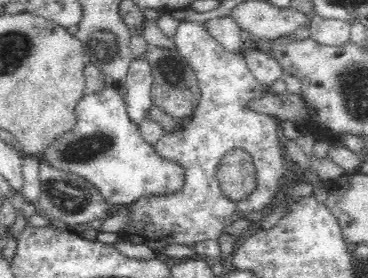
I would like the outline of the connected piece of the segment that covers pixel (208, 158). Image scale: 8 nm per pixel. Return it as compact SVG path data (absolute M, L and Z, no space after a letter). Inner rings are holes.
M183 21L180 23L174 23L169 28L169 32L172 35L173 42L175 43L175 50L190 64L190 67L196 72L197 79L199 80L199 87L201 90L201 97L200 102L197 104L197 107L195 108L195 111L193 112L193 117L190 118L190 121L184 122L184 126L177 132L172 133L169 135L164 135L163 138L158 141L158 144L155 146L156 152L158 153L158 156L164 160L168 160L168 162L172 163L179 163L181 168L184 170L184 185L174 193L171 194L158 194L158 195L149 195L144 196L140 198L138 201L131 203L130 205L126 205L126 208L129 208L131 211L131 218L130 223L126 228L118 232L119 239L122 239L124 241L129 241L130 243L142 243L142 245L147 245L152 249L155 253L162 253L163 248L168 244L174 244L174 245L194 245L195 243L200 243L206 241L207 239L218 239L218 236L223 233L223 230L226 229L226 227L230 226L234 221L238 221L238 219L241 218L241 214L244 213L250 213L252 211L257 212L264 207L267 207L272 203L272 200L280 191L282 191L282 187L286 185L286 181L288 181L288 177L286 175L290 175L290 173L296 173L297 170L297 164L295 163L296 169L294 167L292 168L292 165L290 162L292 160L288 159L285 155L284 145L283 145L283 139L280 135L281 128L280 123L282 121L278 120L277 118L274 118L273 116L266 115L262 112L254 112L254 110L247 111L248 103L252 103L252 101L260 99L266 95L266 88L264 88L258 80L256 80L256 77L252 75L252 72L250 72L250 69L246 66L247 62L244 60L244 56L241 52L231 53L229 51L226 51L218 41L216 41L210 33L208 33L208 30L205 28L205 25L203 23L196 23L196 22L187 22ZM236 149L242 149L246 151L250 155L250 158L252 158L252 162L254 164L255 170L256 170L256 187L254 188L254 191L248 195L247 198L241 199L240 201L232 201L226 196L224 196L224 192L222 192L222 188L220 188L220 182L216 180L216 169L218 169L218 163L221 162L221 160L231 151Z

